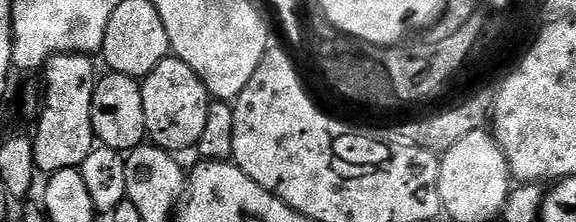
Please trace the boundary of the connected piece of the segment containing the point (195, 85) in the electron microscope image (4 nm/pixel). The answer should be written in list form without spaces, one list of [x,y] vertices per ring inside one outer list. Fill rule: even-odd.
[[[169,57],[162,60],[140,83],[142,89],[142,109],[146,113],[147,138],[155,146],[173,153],[181,153],[195,148],[202,128],[206,126],[206,113],[210,96],[206,85],[186,65],[186,61]]]

